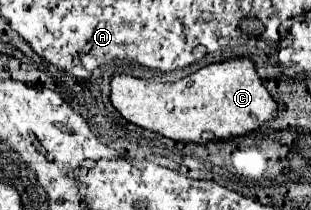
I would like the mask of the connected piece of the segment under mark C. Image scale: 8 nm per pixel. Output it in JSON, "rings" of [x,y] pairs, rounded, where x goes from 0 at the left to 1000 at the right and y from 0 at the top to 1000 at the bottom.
{"rings":[[[752,276],[752,286],[720,286],[701,305],[675,305],[585,381],[566,390],[469,390],[450,371],[431,371],[418,352],[367,352],[360,390],[360,505],[424,590],[495,619],[534,657],[572,667],[572,676],[662,676],[675,667],[675,638],[688,667],[720,667],[740,648],[778,648],[810,619],[823,619],[836,590],[875,571],[887,552],[894,495],[881,467],[862,448],[842,371],[830,362],[817,295],[804,276]]]}

